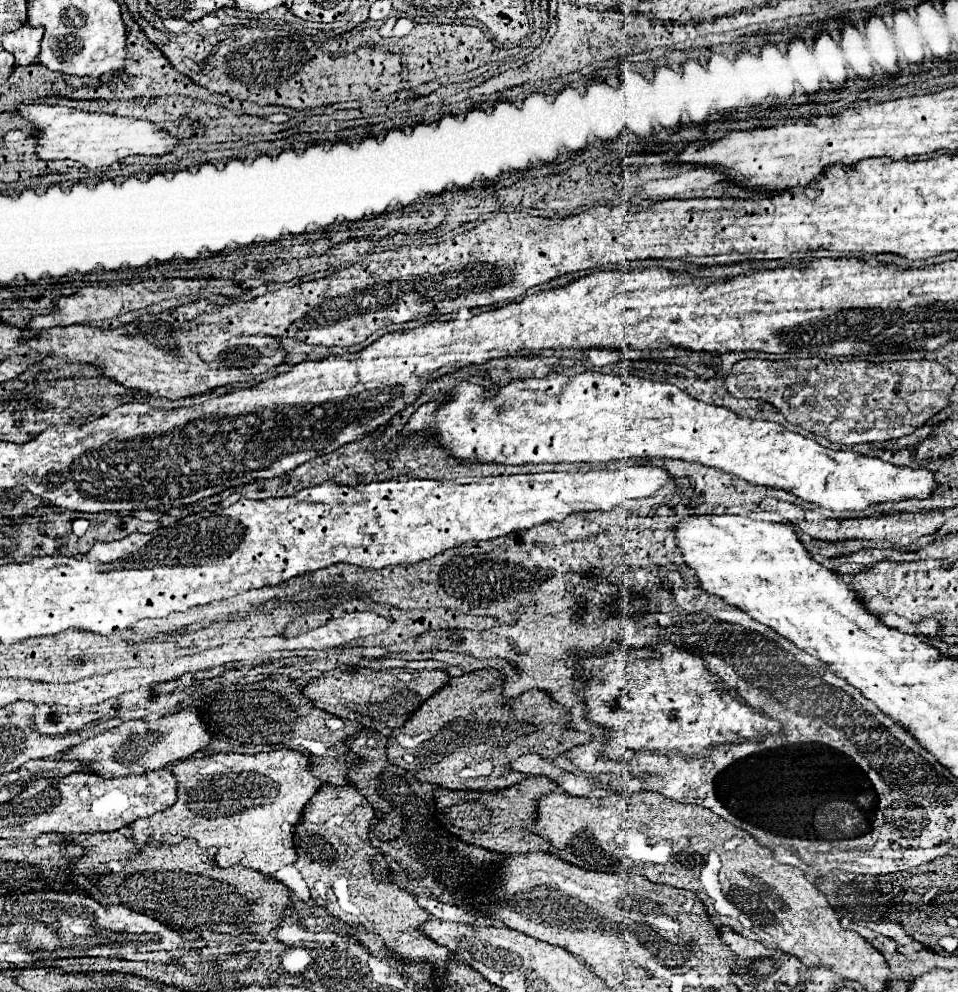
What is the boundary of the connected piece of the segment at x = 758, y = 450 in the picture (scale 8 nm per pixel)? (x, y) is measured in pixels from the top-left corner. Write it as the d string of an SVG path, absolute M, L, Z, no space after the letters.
M584 372L584 374L576 374L576 376L564 376L564 374L548 374L546 378L524 378L524 380L510 380L508 384L504 386L498 386L496 392L494 390L488 390L486 386L482 384L474 384L474 382L460 382L456 384L450 392L448 392L448 400L442 392L438 392L438 396L426 404L422 404L412 416L410 420L406 422L404 430L398 432L386 452L392 454L392 452L398 452L398 448L404 448L408 446L410 440L416 440L416 442L422 442L426 438L434 438L438 440L442 452L458 462L480 462L480 464L556 464L556 462L568 462L568 464L580 464L580 462L588 462L588 464L602 464L602 462L620 462L620 460L626 460L626 458L678 458L678 460L686 460L686 462L698 462L698 464L704 464L704 466L712 466L712 468L718 468L726 474L732 474L736 478L742 478L746 482L752 482L752 484L760 484L760 486L768 486L768 488L780 488L780 490L786 490L806 502L812 502L816 506L822 506L826 510L832 510L832 512L844 512L844 510L864 510L868 506L876 506L876 504L884 504L884 502L902 502L902 500L910 500L910 498L918 498L918 500L926 500L932 496L932 492L938 488L938 482L934 480L934 472L926 470L926 468L920 468L920 470L914 470L914 468L908 468L908 466L894 466L890 462L884 462L880 458L872 458L872 456L864 456L864 454L858 454L858 452L852 452L852 450L844 450L844 452L836 452L836 450L830 450L830 448L824 448L820 446L818 442L806 438L806 436L800 436L796 432L790 432L786 430L782 424L776 424L776 422L766 422L766 420L750 420L750 418L740 418L738 414L734 414L730 408L724 408L724 406L710 406L710 404L704 404L700 400L694 400L692 396L688 396L686 392L682 392L680 388L676 388L674 384L668 384L668 382L654 382L654 380L648 380L648 378L638 378L638 376L618 376L618 374L600 374L600 372Z

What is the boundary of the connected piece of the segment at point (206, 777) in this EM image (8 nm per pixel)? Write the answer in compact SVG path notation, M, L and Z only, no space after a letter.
M276 750L276 752L262 752L262 754L214 754L214 756L208 756L208 758L188 758L188 760L182 760L182 762L176 762L176 764L170 764L168 766L176 776L178 776L178 802L174 804L174 808L166 808L164 812L158 812L150 818L138 818L132 826L134 830L134 836L132 840L142 844L142 842L166 842L166 844L178 844L180 840L184 838L194 838L198 840L200 848L212 848L216 846L218 848L218 854L216 854L216 862L222 866L222 868L228 868L228 866L244 866L244 868L252 868L252 870L258 870L262 874L274 874L276 870L280 870L282 866L288 866L288 864L294 864L296 862L296 850L294 850L294 830L296 830L296 824L298 820L302 818L304 814L304 808L308 806L308 802L318 794L320 786L322 786L322 780L316 778L310 770L310 764L306 760L306 756L302 756L300 752L296 750Z

